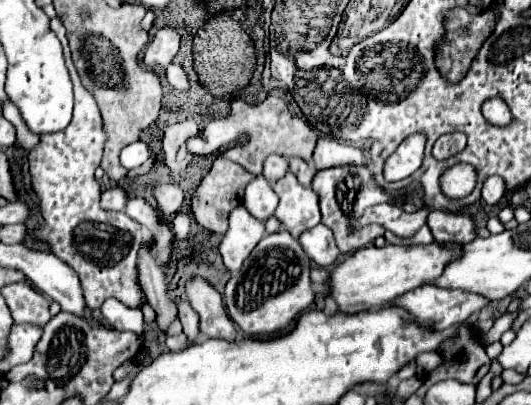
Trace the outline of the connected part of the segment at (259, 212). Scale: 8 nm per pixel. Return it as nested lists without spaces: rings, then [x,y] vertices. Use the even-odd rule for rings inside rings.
[[[257,176],[253,182],[247,184],[245,188],[245,196],[243,196],[243,206],[261,222],[265,222],[267,218],[273,216],[275,208],[277,208],[279,200],[277,194],[273,192],[271,184],[263,178]]]

